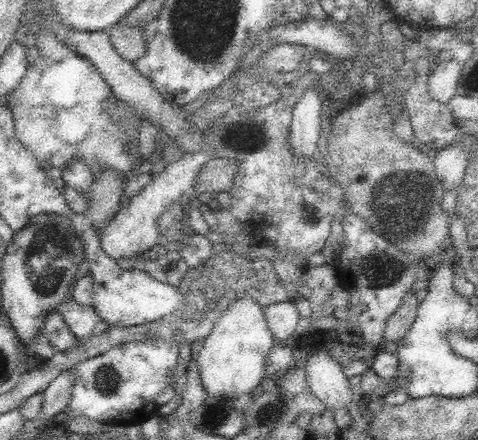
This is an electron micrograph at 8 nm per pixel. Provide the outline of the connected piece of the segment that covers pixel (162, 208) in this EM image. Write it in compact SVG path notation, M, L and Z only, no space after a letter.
M207 152L183 153L182 158L166 164L160 174L153 175L151 180L129 200L128 206L118 210L114 218L100 229L98 236L106 257L116 260L131 259L152 250L158 244L157 237L164 233L156 224L158 217L166 212L170 205L177 200L180 201L182 194L193 196L196 175L210 157L214 156L210 156Z

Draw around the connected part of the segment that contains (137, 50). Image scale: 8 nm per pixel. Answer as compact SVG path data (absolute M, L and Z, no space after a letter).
M122 18L119 23L108 29L107 35L119 56L134 63L147 52L146 31L144 30L145 27L124 23L124 18Z

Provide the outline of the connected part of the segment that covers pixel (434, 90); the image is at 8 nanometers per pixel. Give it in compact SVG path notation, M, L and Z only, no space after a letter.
M454 60L444 63L436 61L428 79L428 90L434 100L446 104L457 95L462 65Z

